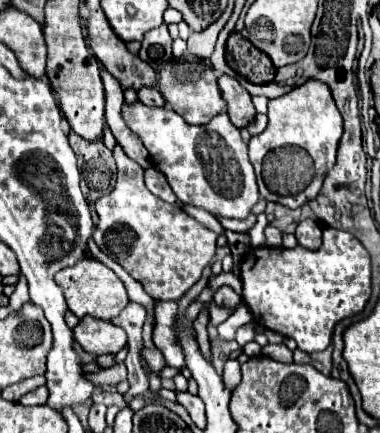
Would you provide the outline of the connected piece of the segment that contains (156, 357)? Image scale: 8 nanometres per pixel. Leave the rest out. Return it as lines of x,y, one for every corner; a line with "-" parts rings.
144,348
142,350
142,358
144,358
148,370
154,372
156,376
160,376
162,368
166,368
166,360
164,360
164,356
162,356
162,352
158,348
152,348
152,350
150,348

